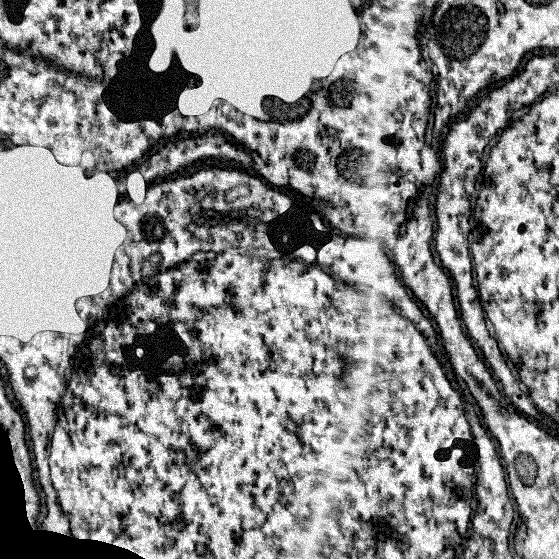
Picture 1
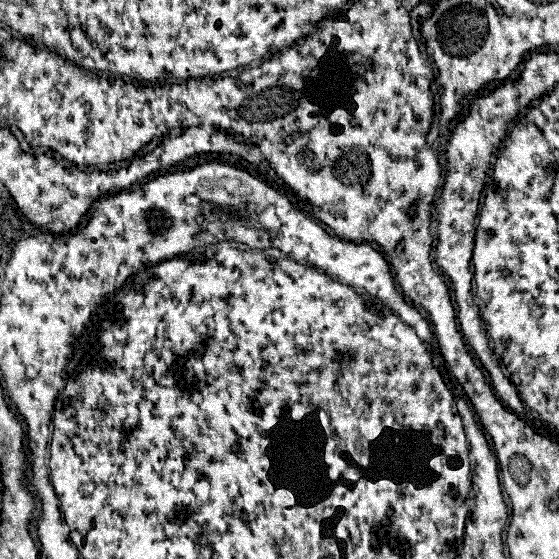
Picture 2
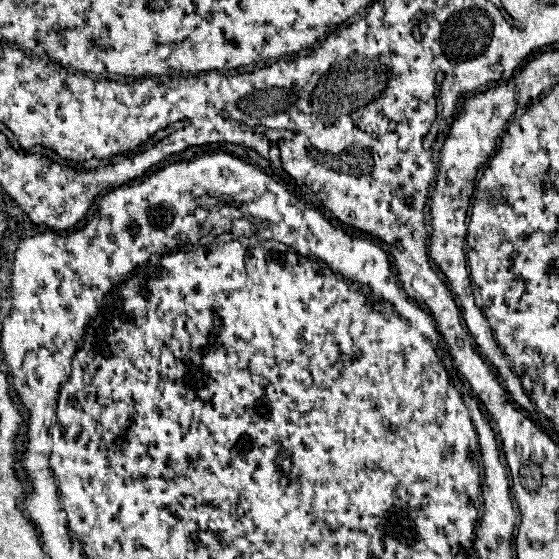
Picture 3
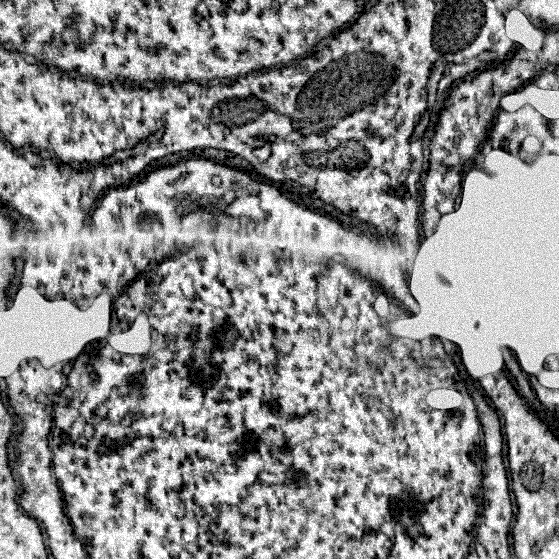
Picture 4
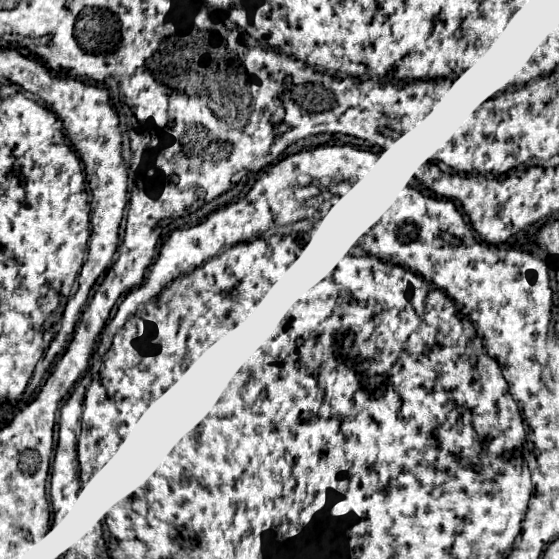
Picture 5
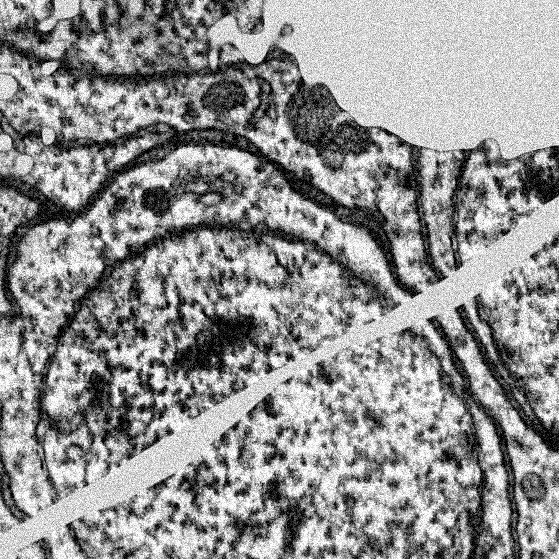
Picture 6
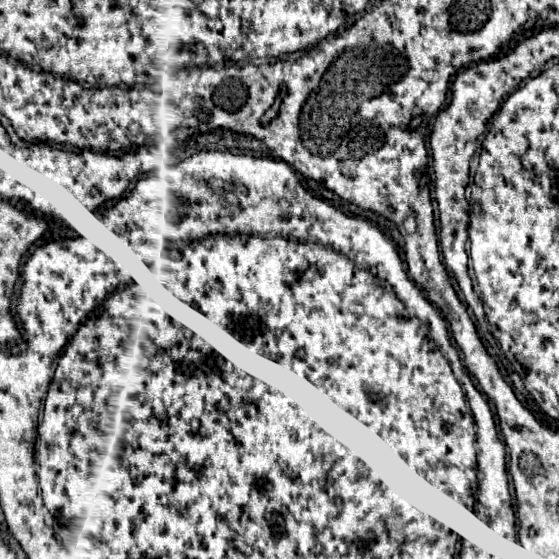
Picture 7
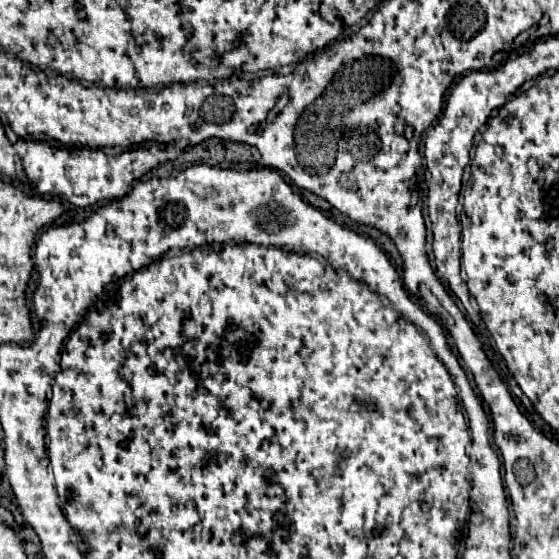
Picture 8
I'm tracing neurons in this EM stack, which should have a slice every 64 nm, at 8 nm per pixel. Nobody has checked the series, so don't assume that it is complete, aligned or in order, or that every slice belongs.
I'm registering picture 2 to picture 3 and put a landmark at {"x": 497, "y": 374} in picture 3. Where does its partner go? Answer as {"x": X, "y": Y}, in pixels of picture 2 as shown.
{"x": 489, "y": 374}

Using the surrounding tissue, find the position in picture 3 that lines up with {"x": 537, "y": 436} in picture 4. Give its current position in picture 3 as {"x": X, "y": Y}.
{"x": 532, "y": 437}

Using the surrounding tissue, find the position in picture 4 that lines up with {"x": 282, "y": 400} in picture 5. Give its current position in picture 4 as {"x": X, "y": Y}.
{"x": 297, "y": 387}

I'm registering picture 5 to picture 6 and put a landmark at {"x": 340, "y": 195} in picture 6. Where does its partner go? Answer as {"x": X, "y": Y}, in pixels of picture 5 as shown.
{"x": 204, "y": 198}

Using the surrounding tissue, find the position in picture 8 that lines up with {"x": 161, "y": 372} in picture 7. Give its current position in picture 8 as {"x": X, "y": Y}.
{"x": 167, "y": 369}

